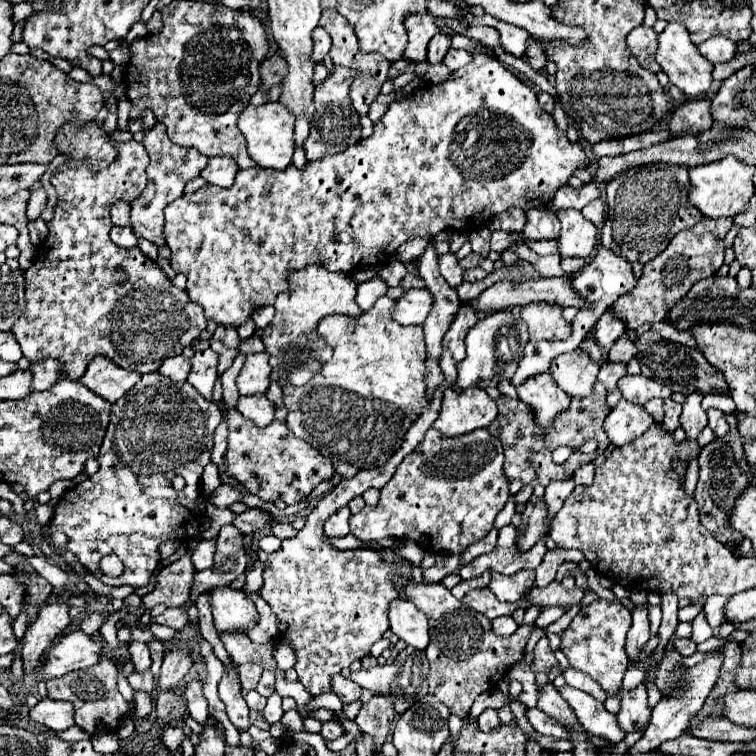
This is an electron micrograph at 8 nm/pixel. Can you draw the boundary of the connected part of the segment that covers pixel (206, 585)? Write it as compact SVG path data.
M225 524L219 530L214 554L215 565L209 570L195 572L187 606L193 606L205 591L217 586L228 586L245 572L247 550L243 546L243 538L245 534L239 532L239 528L235 528L233 524Z

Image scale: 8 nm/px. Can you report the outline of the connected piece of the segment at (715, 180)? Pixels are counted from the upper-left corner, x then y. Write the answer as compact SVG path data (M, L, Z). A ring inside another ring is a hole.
M731 156L711 164L689 168L689 180L691 180L689 202L709 218L737 216L747 210L747 202L755 192L751 182L753 174L755 174L755 166L747 166L745 162L739 162L737 158L731 158Z

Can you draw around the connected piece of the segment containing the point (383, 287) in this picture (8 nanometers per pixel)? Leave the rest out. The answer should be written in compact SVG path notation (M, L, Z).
M375 276L375 278L359 284L357 286L357 296L355 296L359 308L361 310L371 310L373 304L375 304L375 300L387 294L387 288L389 286L385 284L385 280L381 276Z

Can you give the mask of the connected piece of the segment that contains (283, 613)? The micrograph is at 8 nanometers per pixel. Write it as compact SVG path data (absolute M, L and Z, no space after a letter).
M435 392L433 402L423 410L423 414L415 420L403 446L391 456L391 460L383 468L375 470L359 470L349 480L341 480L325 498L321 498L313 512L307 516L307 524L299 534L285 538L281 548L269 554L269 568L265 570L265 584L261 588L261 598L273 608L279 618L279 636L289 638L297 652L295 670L299 674L299 682L311 694L331 692L331 678L341 674L343 668L349 668L355 660L363 660L371 646L383 638L383 632L389 628L387 606L395 598L403 598L391 582L393 574L411 578L409 566L391 566L383 562L377 552L355 548L351 552L339 552L323 538L323 522L327 516L337 512L341 506L347 506L349 500L361 496L367 488L383 488L399 462L415 450L415 446L423 440L423 434L441 410L441 392Z

